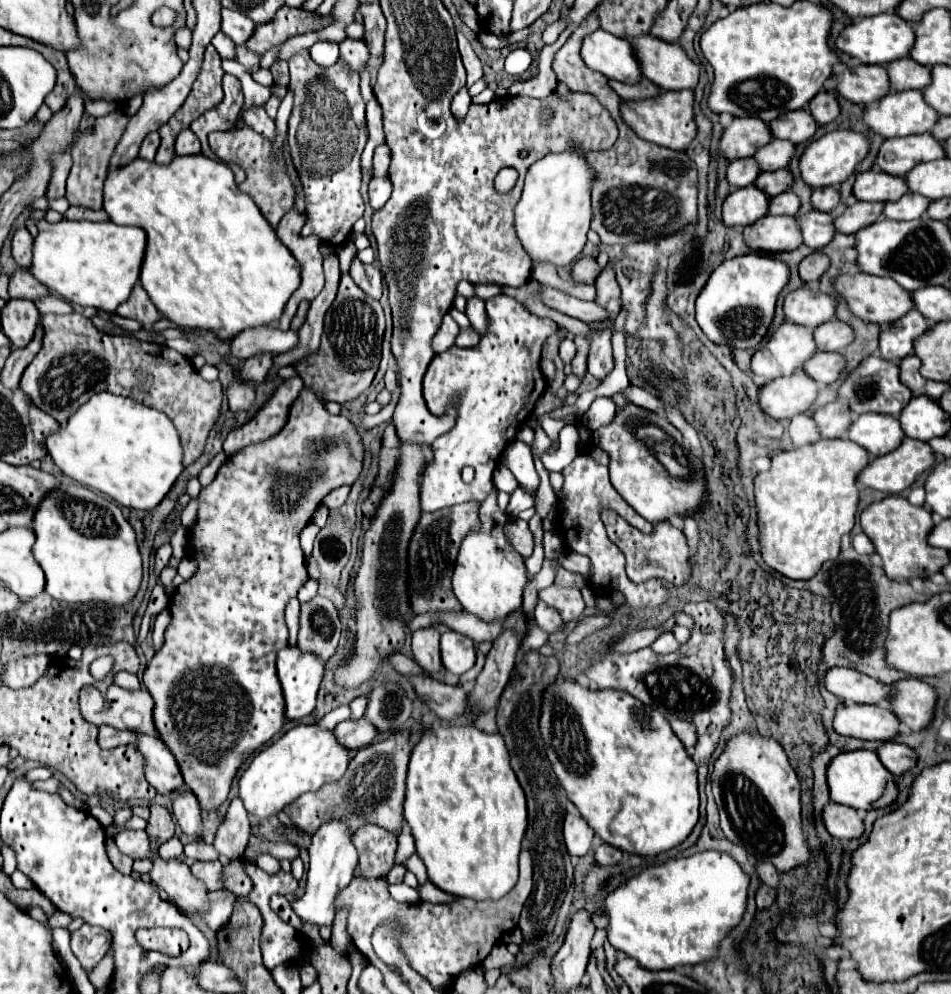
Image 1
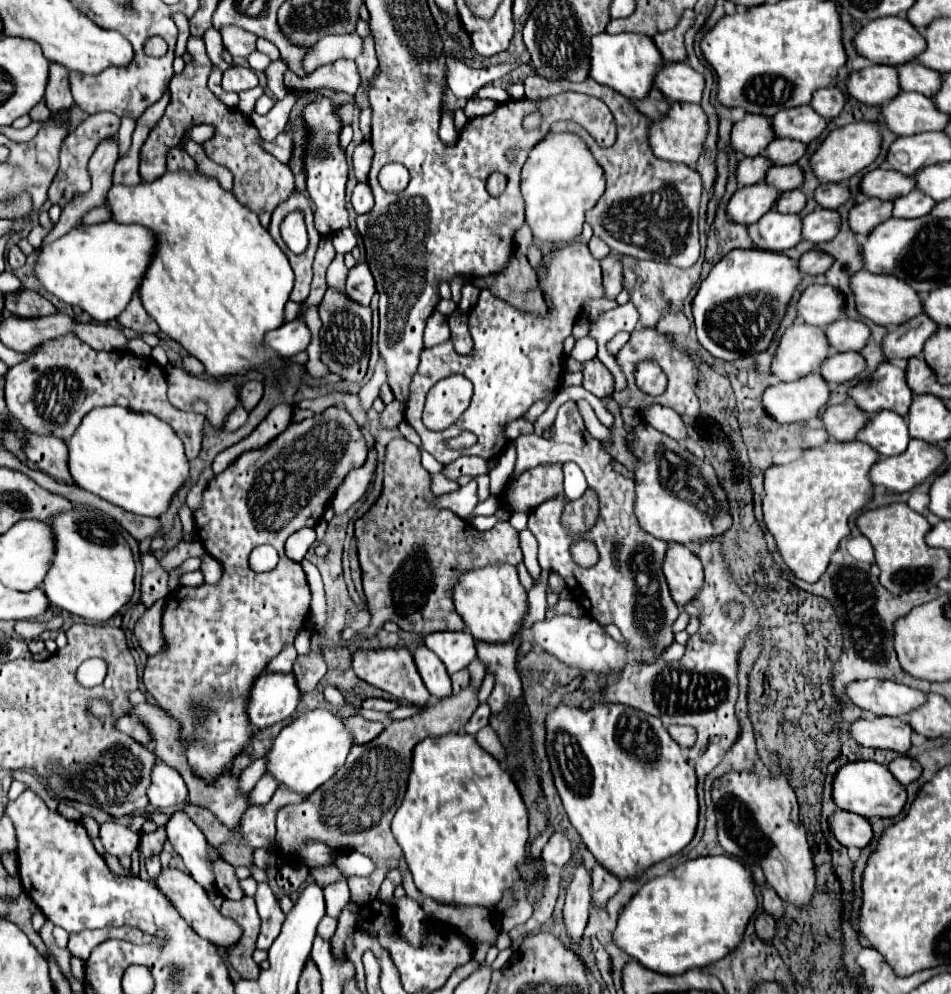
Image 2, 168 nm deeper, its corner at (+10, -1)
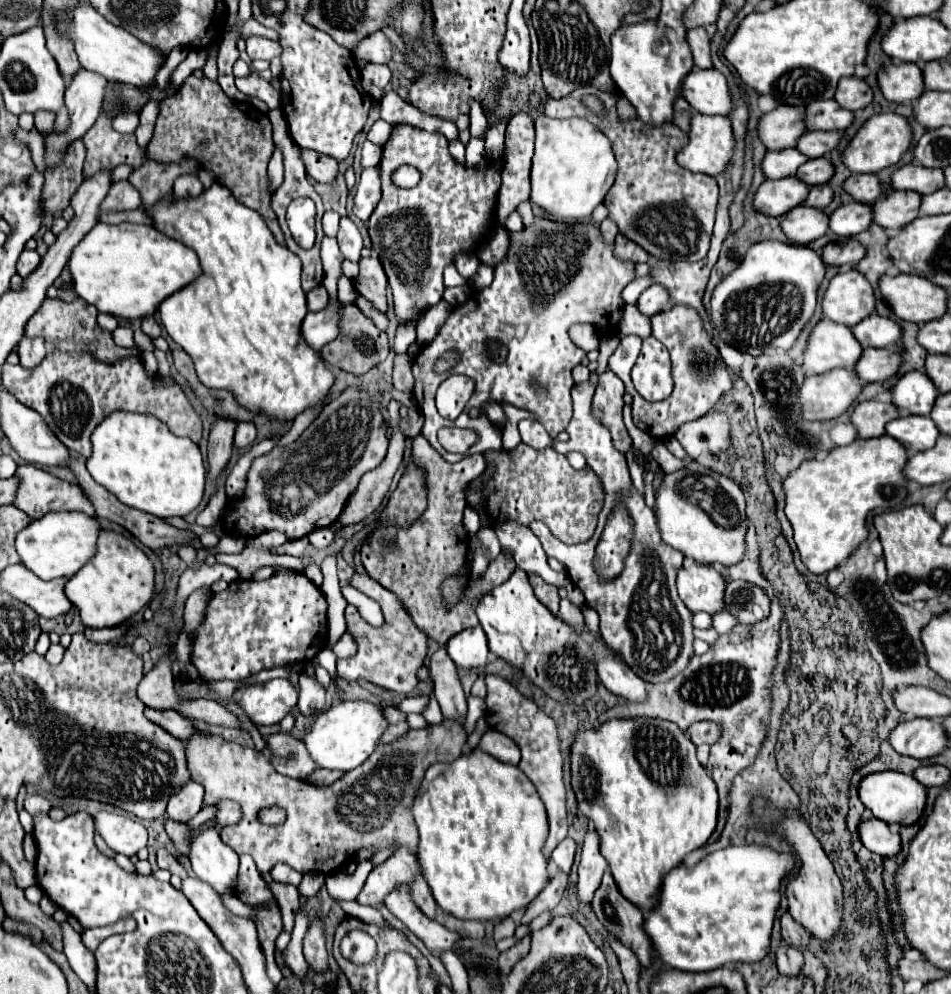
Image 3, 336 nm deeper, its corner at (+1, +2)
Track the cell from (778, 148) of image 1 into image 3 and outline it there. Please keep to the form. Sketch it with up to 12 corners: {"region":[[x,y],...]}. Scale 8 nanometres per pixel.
{"region":[[804,132],[796,150],[808,158],[830,152],[844,132]]}

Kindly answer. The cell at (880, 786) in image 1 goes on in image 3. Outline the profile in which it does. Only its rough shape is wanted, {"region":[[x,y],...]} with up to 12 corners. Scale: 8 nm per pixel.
{"region":[[912,774],[864,776],[858,798],[884,822],[914,824],[926,790]]}

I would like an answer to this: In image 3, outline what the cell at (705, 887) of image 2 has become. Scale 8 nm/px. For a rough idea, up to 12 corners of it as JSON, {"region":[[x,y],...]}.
{"region":[[730,846],[666,874],[644,930],[706,972],[768,954],[794,858]]}

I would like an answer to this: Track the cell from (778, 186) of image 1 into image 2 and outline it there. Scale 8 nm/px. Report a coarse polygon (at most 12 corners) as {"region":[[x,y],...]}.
{"region":[[775,165],[765,183],[779,191],[801,187],[799,165]]}

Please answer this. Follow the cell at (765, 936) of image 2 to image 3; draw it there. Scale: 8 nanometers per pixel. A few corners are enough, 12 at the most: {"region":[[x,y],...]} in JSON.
{"region":[[782,940],[776,966],[784,976],[796,976],[804,962],[796,946]]}

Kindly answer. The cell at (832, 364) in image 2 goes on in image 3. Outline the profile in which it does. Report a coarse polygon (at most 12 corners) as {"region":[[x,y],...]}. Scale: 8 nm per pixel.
{"region":[[864,348],[854,372],[884,382],[900,366],[892,350]]}

